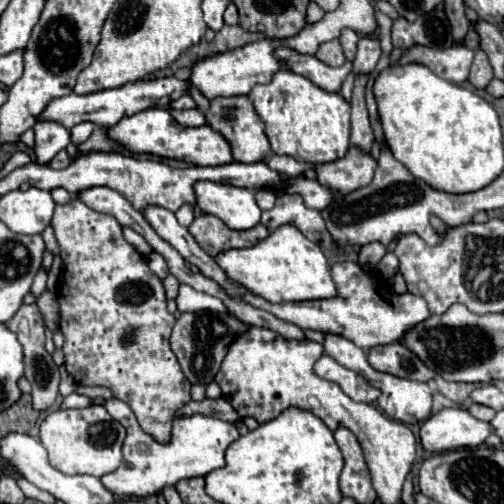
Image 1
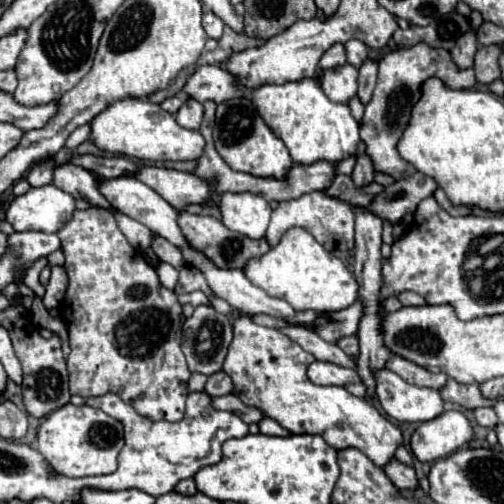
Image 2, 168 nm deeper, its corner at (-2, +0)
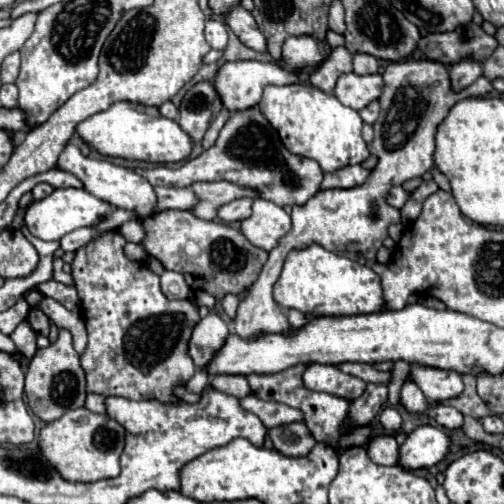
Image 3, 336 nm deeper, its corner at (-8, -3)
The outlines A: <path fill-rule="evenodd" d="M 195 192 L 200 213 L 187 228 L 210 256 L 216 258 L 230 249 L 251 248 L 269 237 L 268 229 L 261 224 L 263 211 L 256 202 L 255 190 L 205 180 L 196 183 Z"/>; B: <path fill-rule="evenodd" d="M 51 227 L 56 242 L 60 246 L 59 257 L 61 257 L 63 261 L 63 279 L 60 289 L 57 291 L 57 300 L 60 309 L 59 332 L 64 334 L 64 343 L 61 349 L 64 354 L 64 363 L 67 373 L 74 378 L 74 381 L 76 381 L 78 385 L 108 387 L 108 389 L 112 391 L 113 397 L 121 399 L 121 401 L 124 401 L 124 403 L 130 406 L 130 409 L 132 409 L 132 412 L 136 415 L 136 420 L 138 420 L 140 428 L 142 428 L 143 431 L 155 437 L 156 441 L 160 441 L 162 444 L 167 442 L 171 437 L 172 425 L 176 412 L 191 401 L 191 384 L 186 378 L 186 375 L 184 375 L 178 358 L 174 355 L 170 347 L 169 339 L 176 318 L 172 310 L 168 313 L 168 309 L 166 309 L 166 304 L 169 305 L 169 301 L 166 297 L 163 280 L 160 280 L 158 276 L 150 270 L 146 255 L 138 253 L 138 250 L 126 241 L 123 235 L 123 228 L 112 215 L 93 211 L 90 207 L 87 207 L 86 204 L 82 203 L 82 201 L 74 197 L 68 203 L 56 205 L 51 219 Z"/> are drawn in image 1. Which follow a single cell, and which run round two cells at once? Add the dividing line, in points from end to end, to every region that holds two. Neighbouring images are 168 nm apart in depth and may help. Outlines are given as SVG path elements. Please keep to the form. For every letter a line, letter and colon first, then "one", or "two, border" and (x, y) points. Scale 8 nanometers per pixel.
A: two, border (200, 213), (214, 214), (236, 230), (244, 230), (258, 223), (260, 224)
B: one

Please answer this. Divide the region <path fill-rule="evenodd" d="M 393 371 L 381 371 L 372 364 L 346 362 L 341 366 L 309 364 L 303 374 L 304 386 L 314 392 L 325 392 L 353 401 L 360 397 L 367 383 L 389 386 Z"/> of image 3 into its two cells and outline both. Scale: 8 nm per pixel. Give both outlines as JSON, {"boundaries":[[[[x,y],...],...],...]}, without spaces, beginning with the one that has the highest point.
{"boundaries":[[[[346,362],[338,366],[345,374],[351,374],[356,376],[364,382],[378,384],[383,386],[389,386],[393,379],[393,371],[381,371],[374,368],[372,364],[366,364],[361,362]]],[[[309,364],[303,374],[304,386],[314,392],[325,392],[337,398],[353,401],[366,389],[367,382],[345,374],[337,366]]]]}

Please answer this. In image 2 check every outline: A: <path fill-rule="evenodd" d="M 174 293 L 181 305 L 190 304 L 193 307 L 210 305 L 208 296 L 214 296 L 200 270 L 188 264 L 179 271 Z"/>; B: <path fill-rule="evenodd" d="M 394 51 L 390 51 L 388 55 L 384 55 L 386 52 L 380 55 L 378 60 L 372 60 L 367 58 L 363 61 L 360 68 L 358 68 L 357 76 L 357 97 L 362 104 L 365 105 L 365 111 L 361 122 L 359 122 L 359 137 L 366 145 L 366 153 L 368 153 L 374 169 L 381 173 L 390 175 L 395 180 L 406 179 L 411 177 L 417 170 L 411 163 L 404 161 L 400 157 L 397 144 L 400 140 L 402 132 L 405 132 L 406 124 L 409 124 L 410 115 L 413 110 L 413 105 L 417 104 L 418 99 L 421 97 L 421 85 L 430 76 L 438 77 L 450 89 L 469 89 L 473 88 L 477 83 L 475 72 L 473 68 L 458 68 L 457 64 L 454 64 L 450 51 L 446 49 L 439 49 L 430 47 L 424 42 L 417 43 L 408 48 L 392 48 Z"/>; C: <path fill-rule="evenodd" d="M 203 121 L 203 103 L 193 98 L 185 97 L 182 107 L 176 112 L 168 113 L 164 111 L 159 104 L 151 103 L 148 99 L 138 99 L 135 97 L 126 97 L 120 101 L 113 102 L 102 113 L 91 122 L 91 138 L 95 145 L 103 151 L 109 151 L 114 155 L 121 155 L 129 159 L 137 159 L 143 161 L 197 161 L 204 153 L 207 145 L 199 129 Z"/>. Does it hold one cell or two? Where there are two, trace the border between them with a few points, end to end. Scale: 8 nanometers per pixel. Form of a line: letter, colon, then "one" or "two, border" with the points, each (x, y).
A: two, border (177, 296), (181, 292), (186, 293), (196, 289), (201, 290), (207, 296)
B: two, border (378, 59), (376, 82), (372, 95), (365, 106)
C: two, border (175, 114), (174, 118), (181, 126), (198, 130)

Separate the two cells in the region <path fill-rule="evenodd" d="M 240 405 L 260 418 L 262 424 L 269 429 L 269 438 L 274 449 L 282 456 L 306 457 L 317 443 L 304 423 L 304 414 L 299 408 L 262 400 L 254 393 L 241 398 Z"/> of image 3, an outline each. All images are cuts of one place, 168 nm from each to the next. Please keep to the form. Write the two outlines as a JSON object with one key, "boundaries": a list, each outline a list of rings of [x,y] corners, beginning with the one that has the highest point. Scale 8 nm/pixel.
{"boundaries":[[[[254,393],[240,399],[241,408],[255,414],[268,429],[294,422],[304,423],[304,414],[299,408],[292,408],[286,404],[262,400]]],[[[294,422],[269,429],[269,438],[274,449],[282,456],[301,458],[308,456],[317,443],[303,422]]]]}

